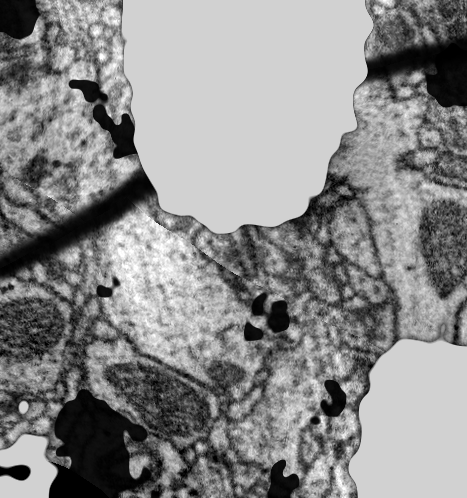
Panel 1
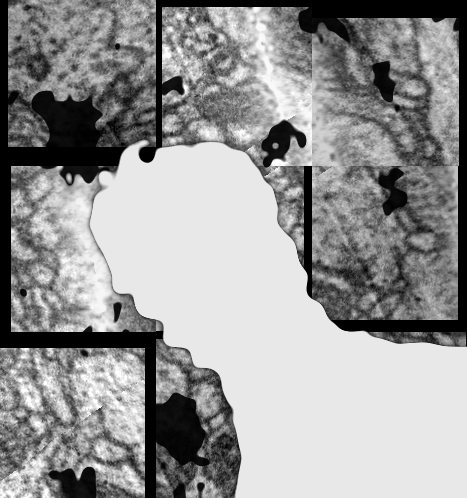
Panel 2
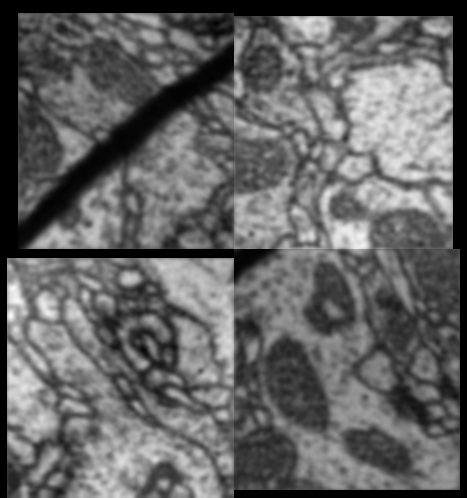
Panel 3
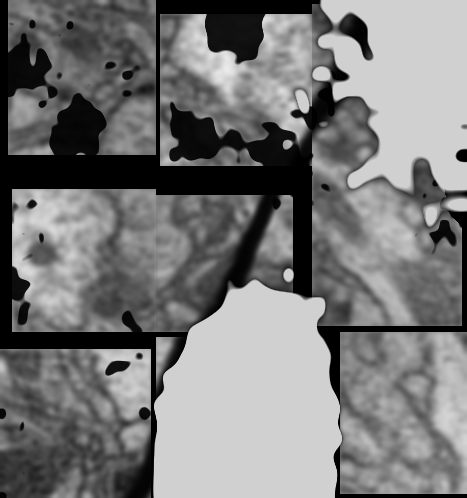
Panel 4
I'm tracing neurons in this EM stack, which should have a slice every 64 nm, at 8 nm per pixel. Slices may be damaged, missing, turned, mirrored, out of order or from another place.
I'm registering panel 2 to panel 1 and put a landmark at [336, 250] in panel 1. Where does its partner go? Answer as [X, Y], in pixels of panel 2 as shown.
[367, 47]

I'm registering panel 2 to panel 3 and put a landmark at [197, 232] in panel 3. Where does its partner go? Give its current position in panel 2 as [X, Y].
[174, 119]

